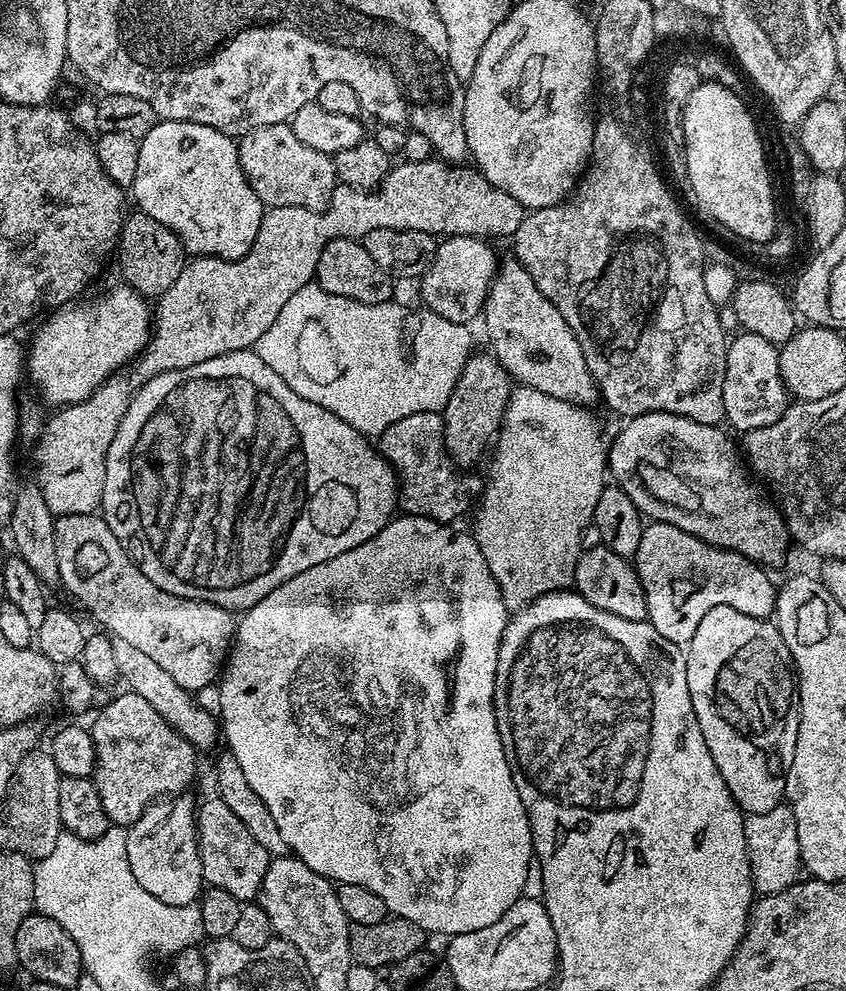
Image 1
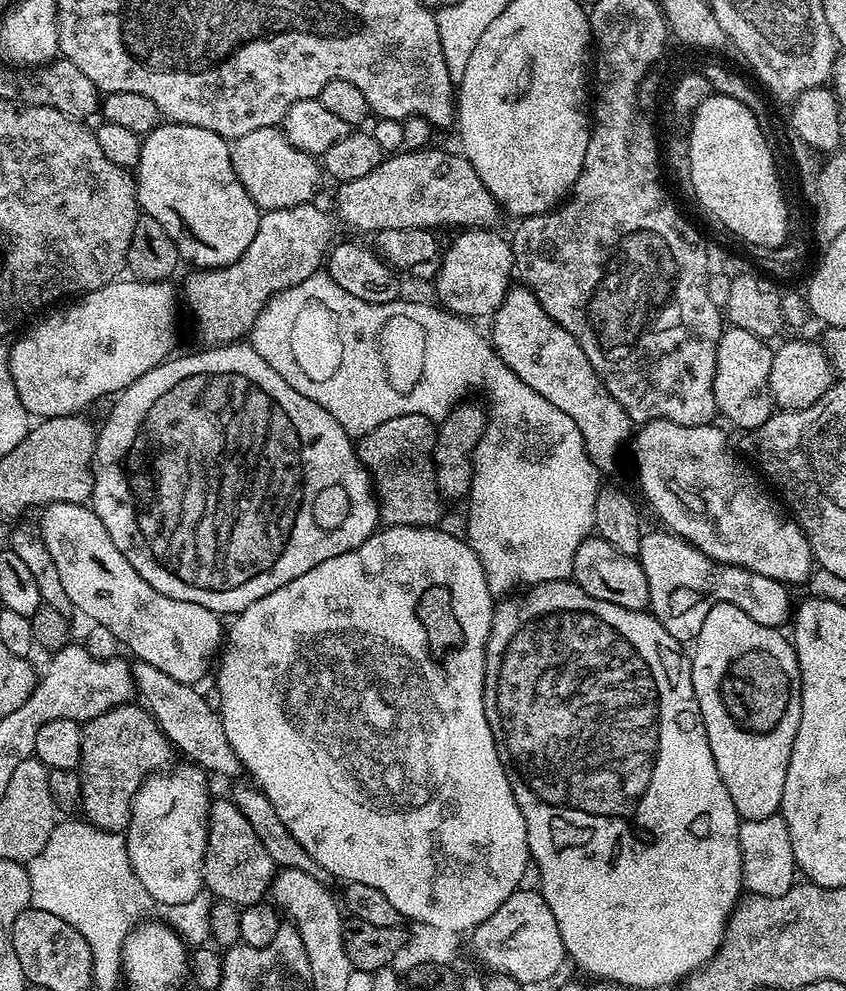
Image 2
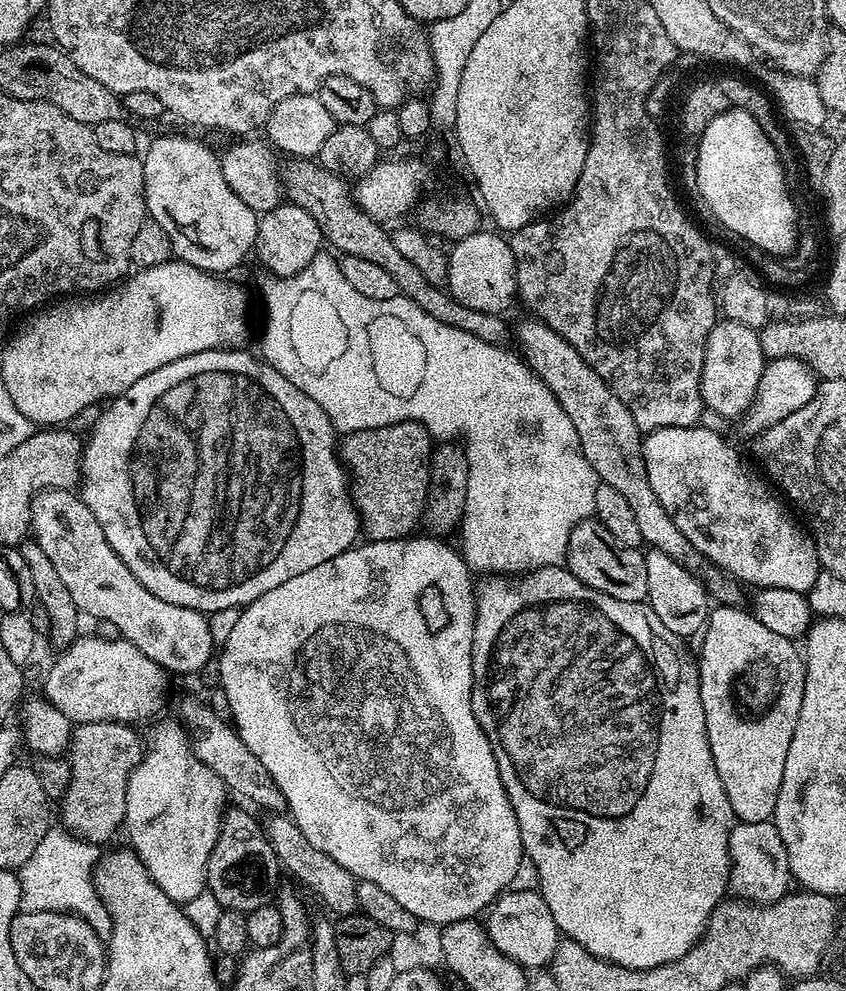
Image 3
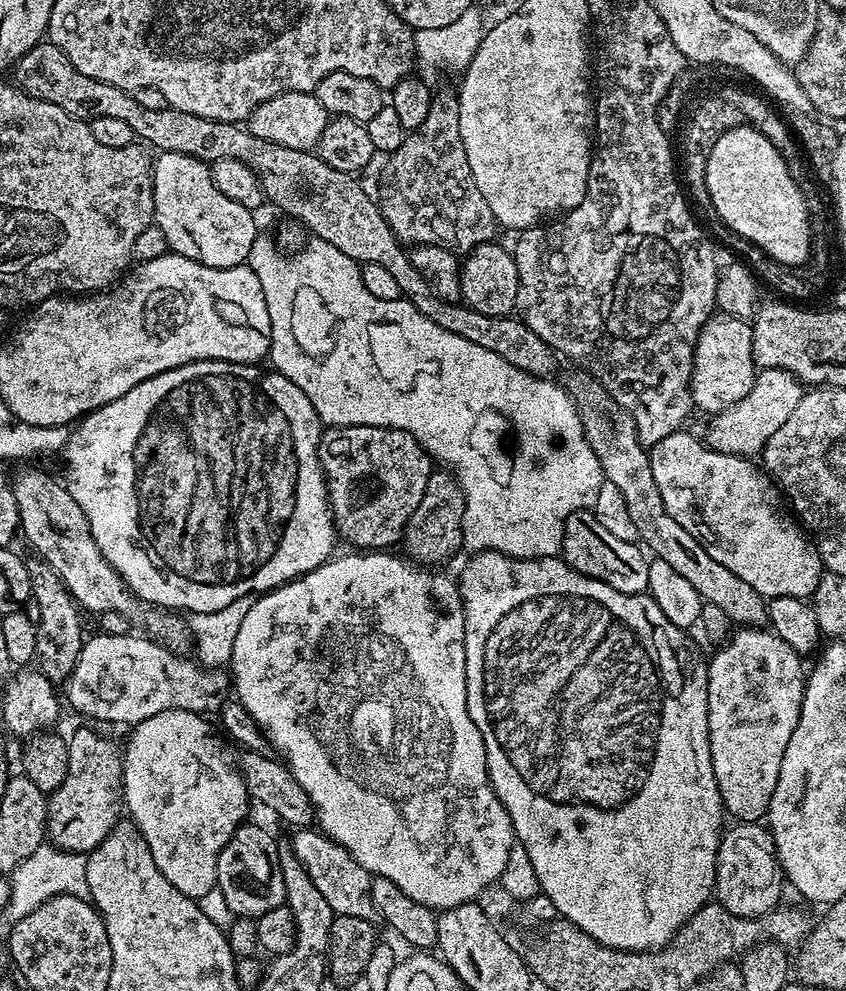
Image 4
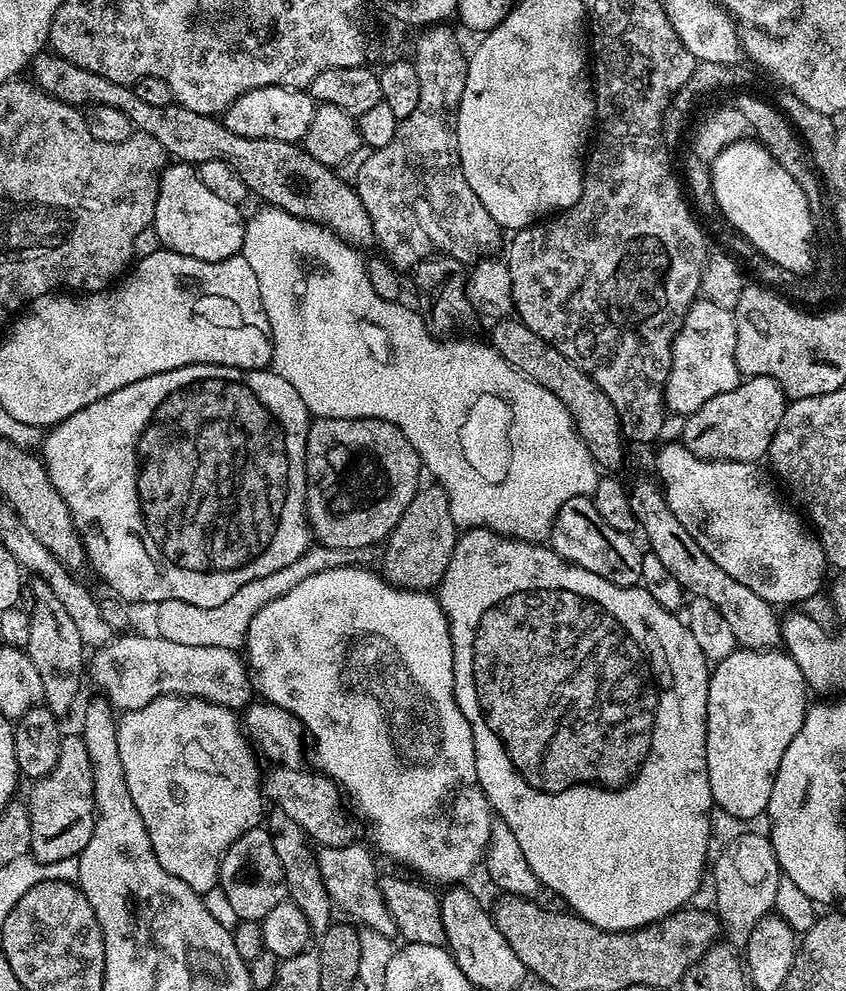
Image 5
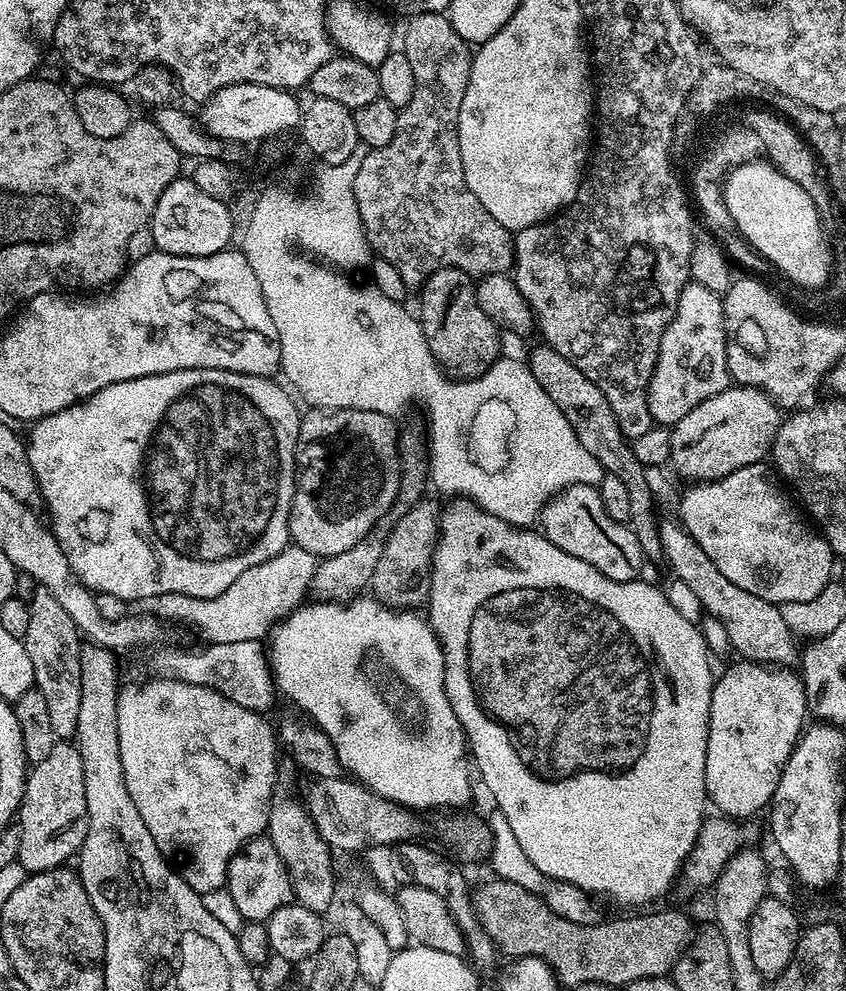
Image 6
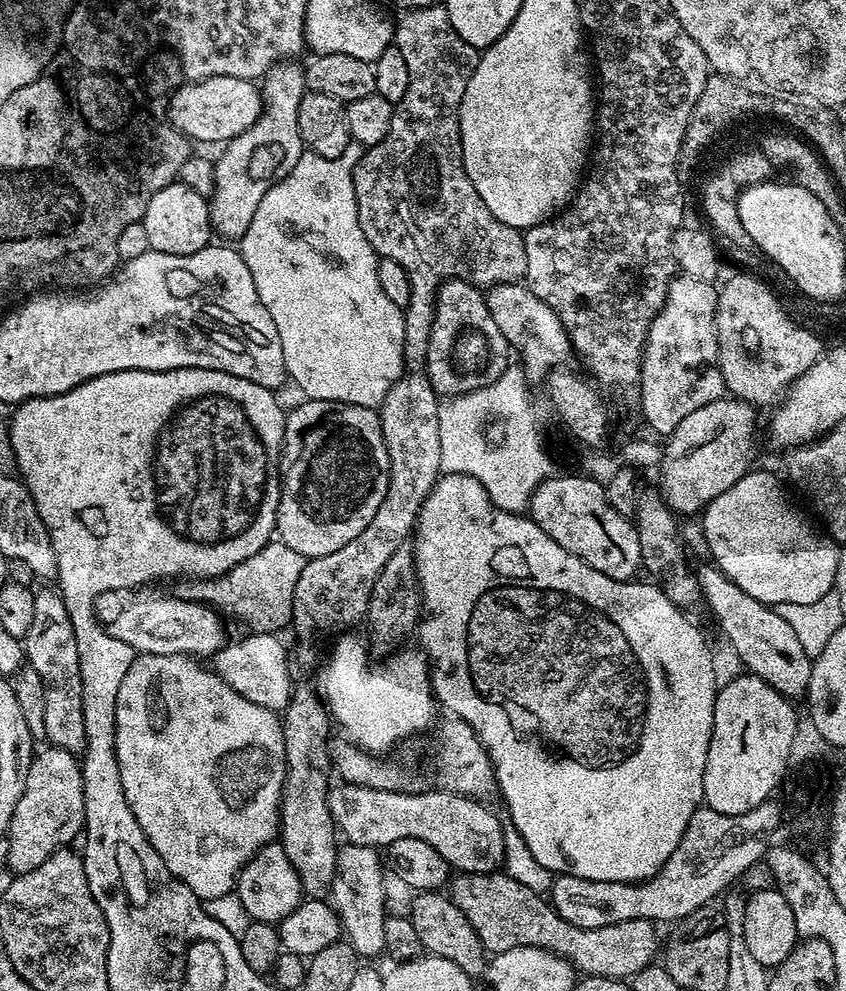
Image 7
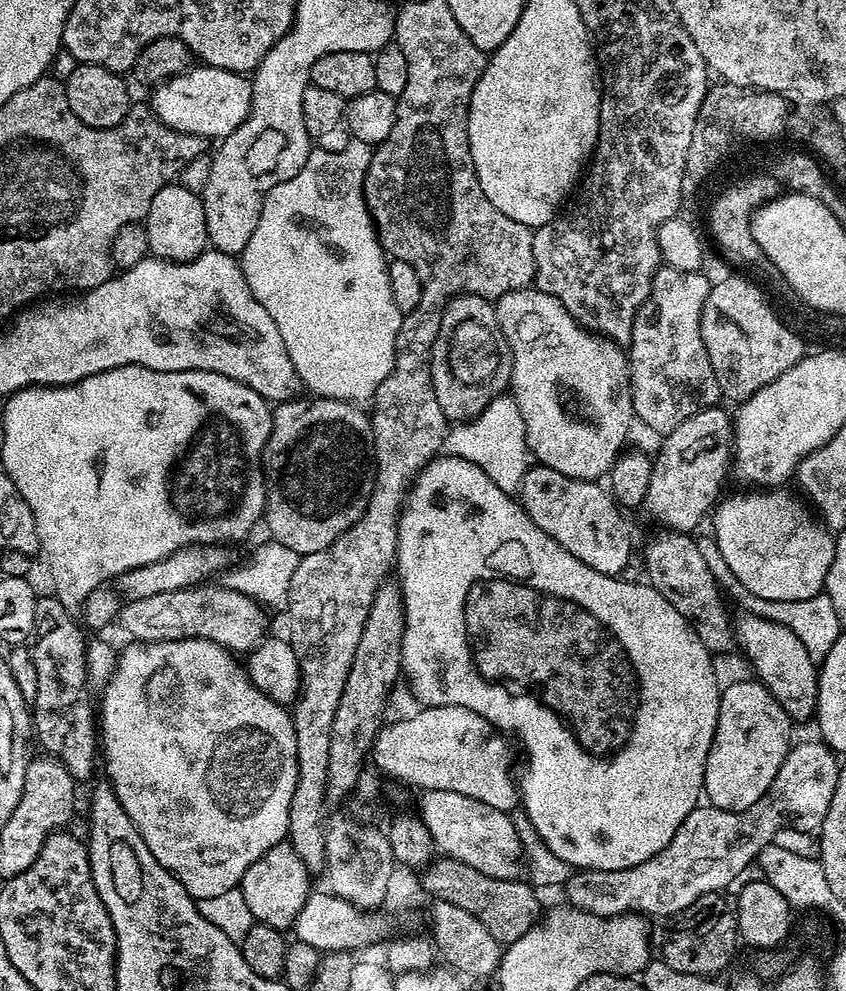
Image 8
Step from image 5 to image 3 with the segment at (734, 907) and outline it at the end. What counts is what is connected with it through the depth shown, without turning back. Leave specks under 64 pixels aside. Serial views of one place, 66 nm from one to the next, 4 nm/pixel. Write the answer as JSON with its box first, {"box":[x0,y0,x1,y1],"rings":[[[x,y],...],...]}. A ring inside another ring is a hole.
{"box":[728,820,793,904],"rings":[[[772,820],[733,823],[728,853],[728,886],[733,897],[758,904],[769,904],[788,895],[793,883],[792,871],[786,858],[786,846],[782,846],[782,834],[778,834]]]}

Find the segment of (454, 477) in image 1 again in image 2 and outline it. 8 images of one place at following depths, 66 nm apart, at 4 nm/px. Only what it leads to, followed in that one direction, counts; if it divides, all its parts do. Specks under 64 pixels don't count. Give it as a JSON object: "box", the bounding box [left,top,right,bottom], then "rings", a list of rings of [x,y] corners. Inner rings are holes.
{"box":[355,414,446,528],"rings":[[[402,414],[398,418],[390,418],[390,422],[382,422],[382,426],[355,441],[358,458],[372,477],[380,519],[385,525],[430,528],[441,523],[446,504],[436,487],[436,429],[434,421],[422,414]]]}

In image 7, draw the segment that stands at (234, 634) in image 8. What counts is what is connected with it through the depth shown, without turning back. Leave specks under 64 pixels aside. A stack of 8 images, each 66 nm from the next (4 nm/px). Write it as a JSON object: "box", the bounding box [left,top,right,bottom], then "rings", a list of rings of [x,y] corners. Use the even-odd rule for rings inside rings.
{"box":[106,594,226,658],"rings":[[[171,594],[156,596],[153,600],[125,603],[121,616],[106,626],[106,631],[117,645],[133,648],[133,653],[182,654],[194,658],[208,658],[226,643],[221,613],[215,607],[197,601],[179,601]]]}

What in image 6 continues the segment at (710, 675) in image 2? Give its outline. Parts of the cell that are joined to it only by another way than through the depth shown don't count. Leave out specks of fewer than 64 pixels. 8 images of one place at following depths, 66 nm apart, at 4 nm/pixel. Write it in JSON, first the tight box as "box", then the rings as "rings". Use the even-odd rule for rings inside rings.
{"box":[706,659,809,818],"rings":[[[741,659],[740,664],[732,664],[724,673],[715,677],[712,686],[712,697],[710,698],[710,722],[708,723],[708,741],[706,742],[706,790],[711,807],[717,813],[728,818],[743,818],[742,816],[752,816],[755,812],[763,813],[771,805],[772,795],[778,786],[778,778],[790,758],[790,754],[796,748],[796,741],[800,739],[805,727],[804,715],[809,715],[807,694],[804,693],[804,684],[801,677],[792,668],[782,668],[779,666],[769,666],[767,664],[754,664],[750,660]]]}

